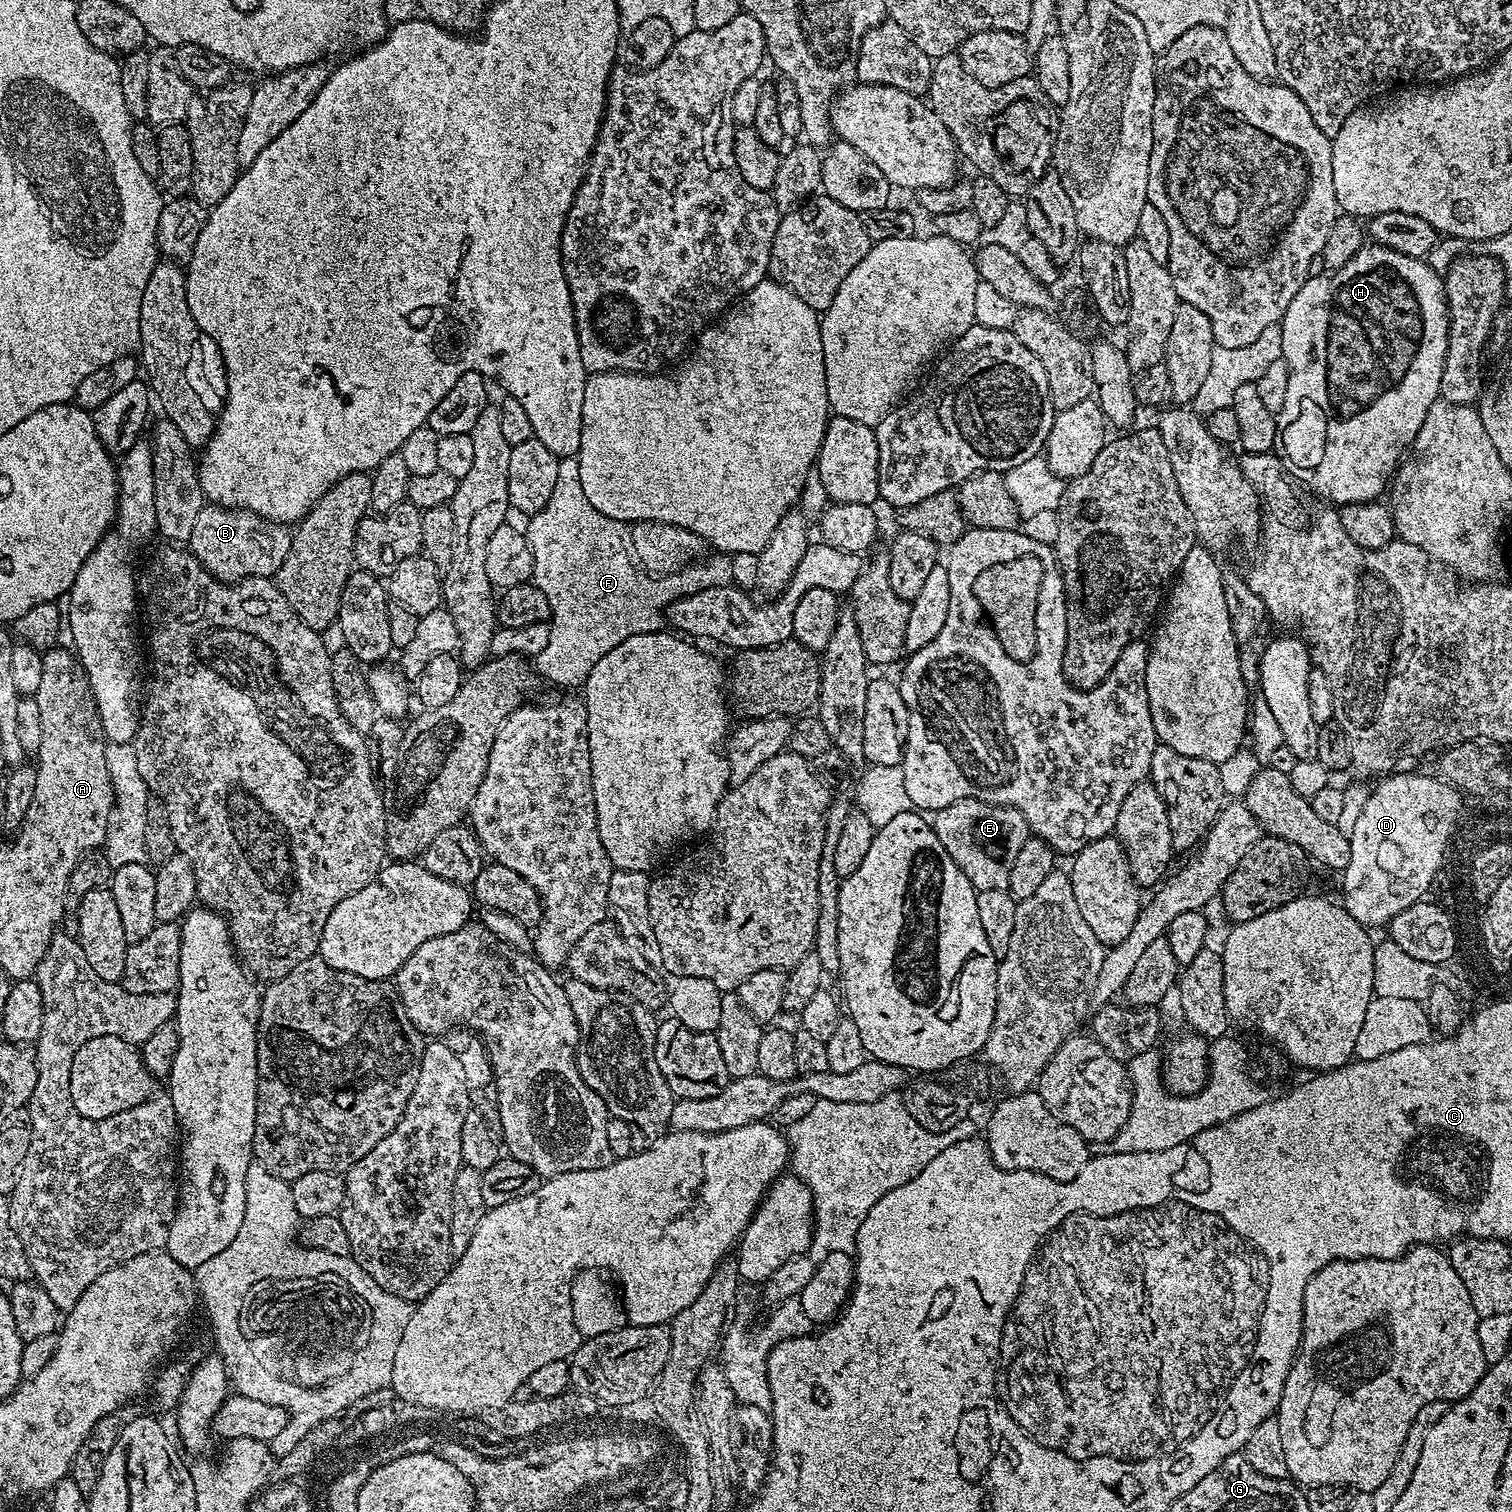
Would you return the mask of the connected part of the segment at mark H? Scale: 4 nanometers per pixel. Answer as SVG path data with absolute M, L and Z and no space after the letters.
M1375 242L1365 243L1363 248L1360 248L1354 258L1350 258L1350 262L1346 262L1346 266L1329 271L1323 276L1309 276L1308 280L1302 286L1302 290L1298 290L1298 294L1294 294L1294 298L1290 302L1290 306L1286 306L1286 314L1282 317L1279 323L1282 330L1282 359L1286 362L1286 366L1290 370L1290 387L1286 390L1288 397L1286 398L1286 406L1282 406L1282 410L1275 413L1276 418L1276 435L1278 437L1279 451L1284 451L1284 456L1290 463L1296 467L1297 481L1305 480L1308 483L1308 488L1312 491L1313 497L1319 498L1321 501L1327 502L1332 506L1343 506L1345 504L1367 504L1375 501L1377 498L1385 495L1386 489L1389 487L1390 481L1408 449L1412 447L1412 440L1418 434L1418 430L1422 426L1422 418L1426 418L1426 414L1430 410L1430 406L1435 400L1441 399L1440 387L1442 386L1442 370L1446 362L1446 350L1448 349L1448 300L1444 297L1444 282L1441 273L1434 271L1428 265L1427 259L1418 257L1408 257L1404 253L1399 253L1398 250L1390 249L1386 245Z

